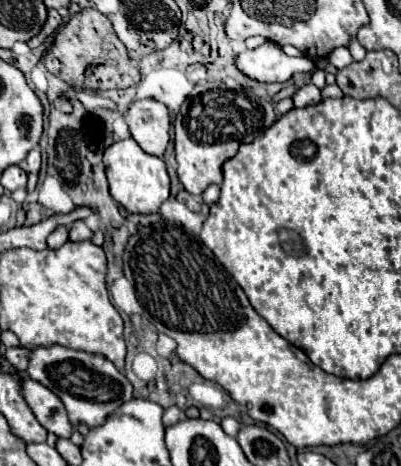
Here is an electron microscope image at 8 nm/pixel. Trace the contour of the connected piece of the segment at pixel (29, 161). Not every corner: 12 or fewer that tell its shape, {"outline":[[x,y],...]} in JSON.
{"outline":[[33,150],[19,162],[25,172],[39,172],[41,152]]}

